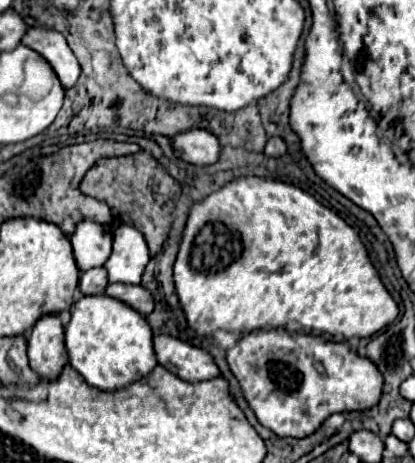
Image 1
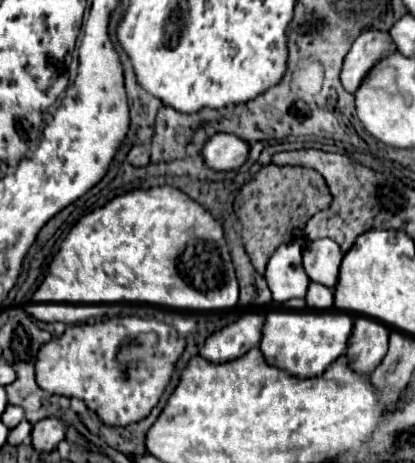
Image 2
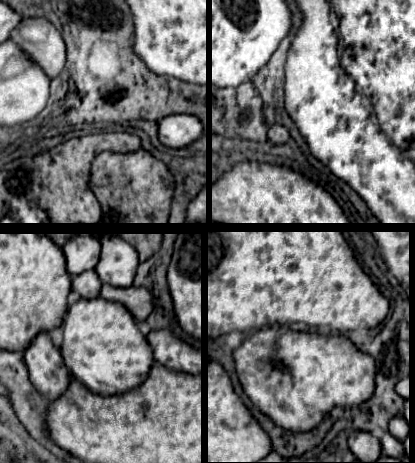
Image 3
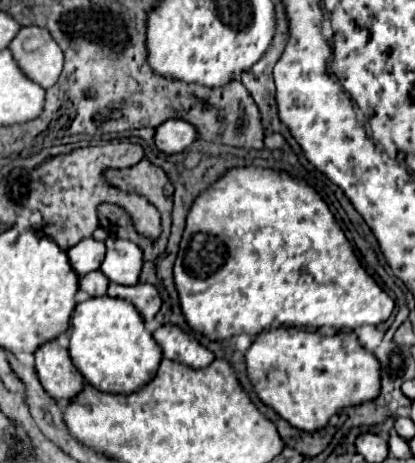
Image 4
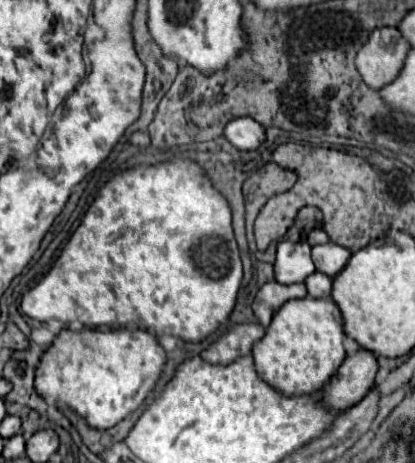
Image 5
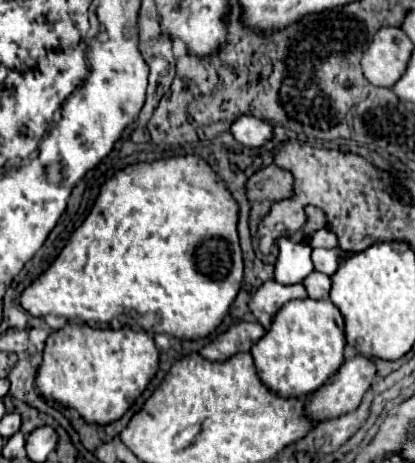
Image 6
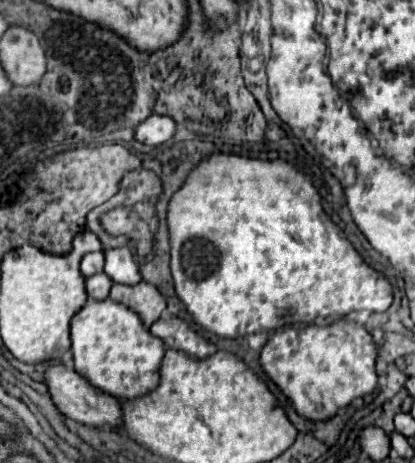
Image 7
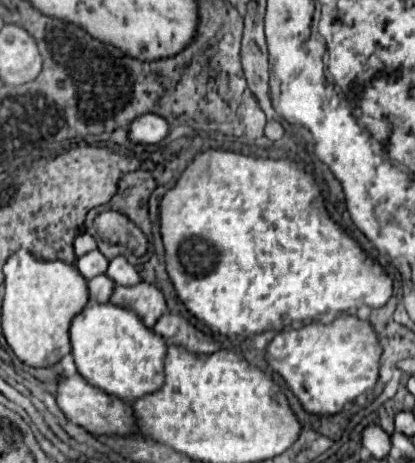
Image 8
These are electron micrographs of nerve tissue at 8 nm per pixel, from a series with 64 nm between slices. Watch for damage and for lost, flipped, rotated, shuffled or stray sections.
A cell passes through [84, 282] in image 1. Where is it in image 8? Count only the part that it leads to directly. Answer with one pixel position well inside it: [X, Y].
[98, 290]

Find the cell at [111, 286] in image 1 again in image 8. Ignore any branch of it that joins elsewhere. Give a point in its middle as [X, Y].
[144, 299]

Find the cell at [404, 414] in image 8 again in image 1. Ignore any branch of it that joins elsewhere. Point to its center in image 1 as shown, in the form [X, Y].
[402, 428]

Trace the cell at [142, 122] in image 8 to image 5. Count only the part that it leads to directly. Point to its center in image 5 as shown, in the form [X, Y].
[243, 133]

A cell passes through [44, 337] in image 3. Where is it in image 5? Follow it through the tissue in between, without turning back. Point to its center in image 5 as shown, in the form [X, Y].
[358, 374]

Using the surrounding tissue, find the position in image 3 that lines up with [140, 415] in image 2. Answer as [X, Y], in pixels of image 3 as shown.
[269, 422]

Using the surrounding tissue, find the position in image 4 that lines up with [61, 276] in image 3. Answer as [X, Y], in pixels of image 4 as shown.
[68, 274]

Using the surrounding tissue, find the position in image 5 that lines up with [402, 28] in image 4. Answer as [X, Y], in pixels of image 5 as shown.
[12, 28]

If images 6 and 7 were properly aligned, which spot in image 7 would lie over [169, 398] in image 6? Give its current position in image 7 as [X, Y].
[245, 398]

